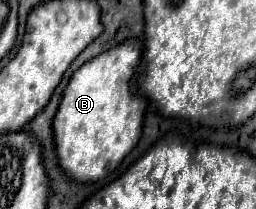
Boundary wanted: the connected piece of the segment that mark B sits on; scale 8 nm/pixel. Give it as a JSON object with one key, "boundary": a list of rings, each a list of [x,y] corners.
{"boundary":[[[124,41],[74,71],[54,115],[54,145],[62,171],[76,183],[104,179],[136,147],[142,133],[146,99],[134,97],[130,79],[140,63],[140,43]]]}

